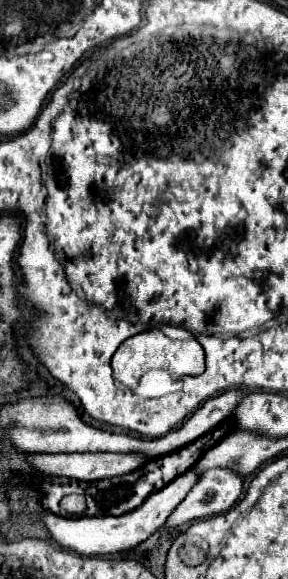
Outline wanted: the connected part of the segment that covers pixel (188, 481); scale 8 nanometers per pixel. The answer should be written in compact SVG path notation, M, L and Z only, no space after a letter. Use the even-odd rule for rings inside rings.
M188 469L188 473L182 473L180 477L176 477L176 481L170 481L164 489L158 489L156 493L152 493L132 513L124 513L124 515L118 515L118 517L114 517L114 515L104 517L102 515L102 517L66 519L66 517L58 517L54 513L46 513L46 515L42 515L42 523L52 533L52 539L62 547L68 547L68 549L74 549L80 555L92 555L92 557L112 555L112 553L136 547L138 543L148 539L158 527L162 527L166 523L166 519L170 517L170 513L190 493L192 485L196 485L198 479L200 479L200 473L196 469Z

